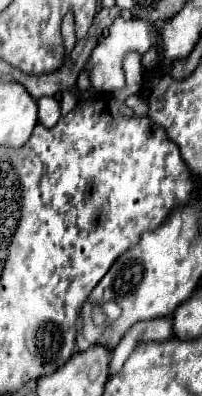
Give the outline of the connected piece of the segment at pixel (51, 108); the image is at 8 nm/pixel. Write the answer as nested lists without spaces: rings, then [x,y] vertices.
[[[41,97],[37,99],[39,105],[39,123],[45,127],[53,127],[61,117],[61,107],[55,97]]]

